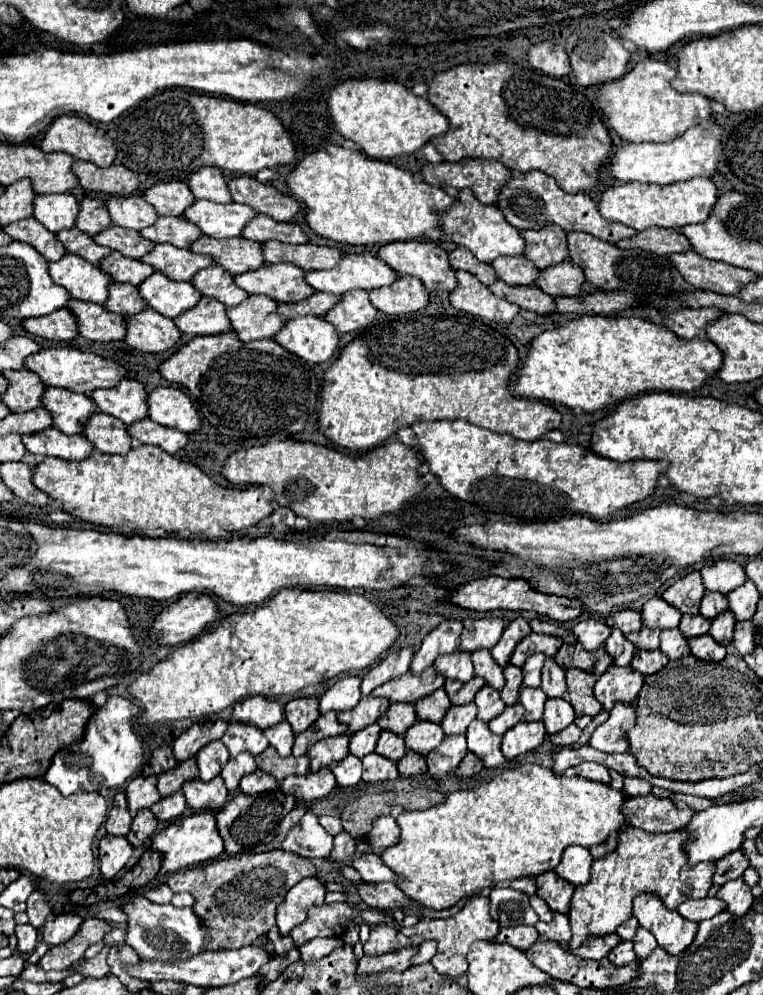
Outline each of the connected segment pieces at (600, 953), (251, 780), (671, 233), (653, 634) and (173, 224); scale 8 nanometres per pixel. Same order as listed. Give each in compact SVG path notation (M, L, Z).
M617 934L613 936L603 936L603 938L597 938L593 940L593 944L585 944L587 948L578 948L571 951L572 954L577 954L585 960L601 960L601 958L607 958L607 954L611 952L611 948L615 948L615 944L619 944L621 938Z
M257 770L257 772L253 772L251 776L245 776L245 778L241 780L239 790L241 790L243 794L247 794L247 796L259 796L259 794L263 794L263 792L275 790L277 786L279 786L279 784L277 784L277 780L275 780L273 776L269 776L269 774L263 772L263 770Z
M649 228L639 232L633 238L625 238L617 242L621 248L635 248L641 246L647 252L653 254L673 254L673 252L687 252L691 250L689 238L683 236L683 232L675 228Z
M641 628L641 632L629 634L629 642L635 644L637 650L657 650L659 648L659 634L661 630L651 630L651 628Z
M169 216L159 218L153 226L141 230L141 234L153 242L169 242L177 248L189 248L201 236L201 230L183 216Z

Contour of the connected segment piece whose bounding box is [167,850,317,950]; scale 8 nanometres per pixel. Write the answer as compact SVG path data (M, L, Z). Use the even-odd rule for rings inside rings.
M269 850L261 854L237 854L225 860L215 860L199 868L183 870L167 878L173 892L189 892L195 896L193 910L209 924L213 950L249 946L261 934L275 926L277 906L283 894L303 878L315 876L317 868L311 860L285 850Z

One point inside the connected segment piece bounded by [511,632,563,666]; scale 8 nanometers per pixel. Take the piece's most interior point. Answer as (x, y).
(549, 645)

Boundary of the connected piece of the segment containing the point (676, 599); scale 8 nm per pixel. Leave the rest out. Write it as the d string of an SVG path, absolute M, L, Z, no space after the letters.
M691 572L685 578L677 580L673 586L669 586L663 592L663 600L669 602L671 606L675 606L681 614L691 614L697 616L699 614L699 602L705 594L705 588L701 584L701 574L699 572Z

